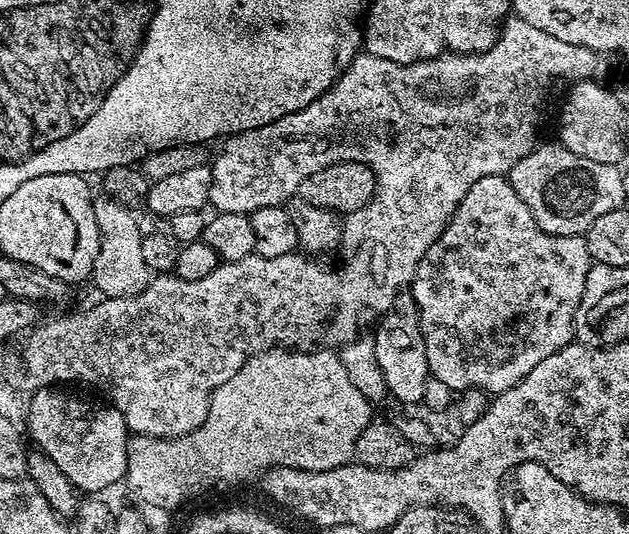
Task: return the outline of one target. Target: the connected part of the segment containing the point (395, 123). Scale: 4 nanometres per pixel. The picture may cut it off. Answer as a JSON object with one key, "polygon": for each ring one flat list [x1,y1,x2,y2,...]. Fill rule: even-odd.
{"polygon":[[518,16,508,17,499,32,499,39,493,44,495,54,491,60,481,60,479,70,425,70,431,68,429,64,421,62,421,74,411,64,397,64,393,60,381,60,381,56,373,56,366,52,356,54,355,58,339,73,339,79,327,89,321,97,313,100,305,108,293,112,289,116,281,116,281,120,273,120,273,124,265,124,261,128,246,130,240,134,230,135,222,143,219,155,214,155,210,163,213,184,209,184,209,206,212,211,224,214,237,212,250,216,257,208,283,206,296,197,301,180,315,170,325,168,329,164,338,162,360,162,373,172,375,177,375,195,357,212,343,218,343,240,337,251,338,257,343,257,343,266,336,270,326,270,323,266,314,266,312,259,306,253,296,252,285,256,266,258,260,254,250,254,245,260,223,262,216,270,209,272,205,280,181,280,170,273,160,273,152,277,145,289,133,296,124,298,103,298,96,306,83,310,80,314,71,314,68,318,55,318,52,322,44,321,34,327,22,339,23,342,23,374,31,388,51,388,56,384,71,384,67,382,84,382,87,386,99,385,109,399,110,405,116,406,123,414,128,431,132,435,148,434,150,438,180,438,183,434,196,430,205,420,209,412,209,404,213,392,225,384,232,376,237,376,240,366,244,366,254,354,263,354,266,350,276,348,315,348,326,343,328,347,339,348,344,344,360,337,359,321,366,314,384,315,394,302,394,298,406,291,415,281,415,273,419,262,429,252,429,248,441,236,447,227,447,222,457,212,461,200,465,200,465,192,477,184,477,180,485,180,485,176,510,175,513,164,521,160,521,156,528,154,540,141,539,129,543,126,543,109,547,106,547,89,554,82,590,82,602,79,607,70,608,59,597,50,590,50,577,44,565,44,565,40,557,40,557,36,549,36,549,32,541,32,541,28,533,28],[471,108,475,108,475,116,469,116]]}

